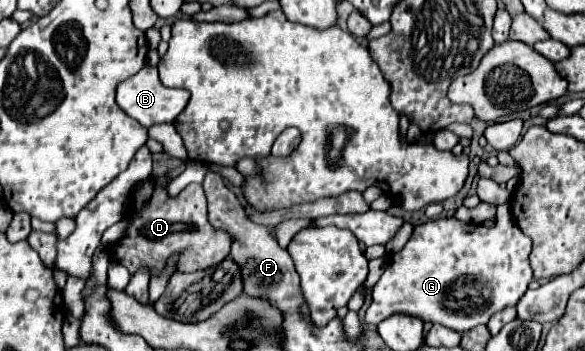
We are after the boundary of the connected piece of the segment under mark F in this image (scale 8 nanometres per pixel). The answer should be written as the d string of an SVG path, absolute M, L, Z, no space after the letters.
M207 173L203 179L203 189L205 189L205 197L207 197L209 223L215 229L225 229L231 235L235 235L231 255L233 255L233 259L237 259L237 265L241 267L241 273L245 275L245 293L253 295L253 297L267 297L275 307L281 307L281 311L295 313L299 309L299 305L303 303L303 295L301 295L299 275L295 271L291 255L279 247L277 239L269 233L267 227L255 225L245 217L241 203L225 187L221 175Z

